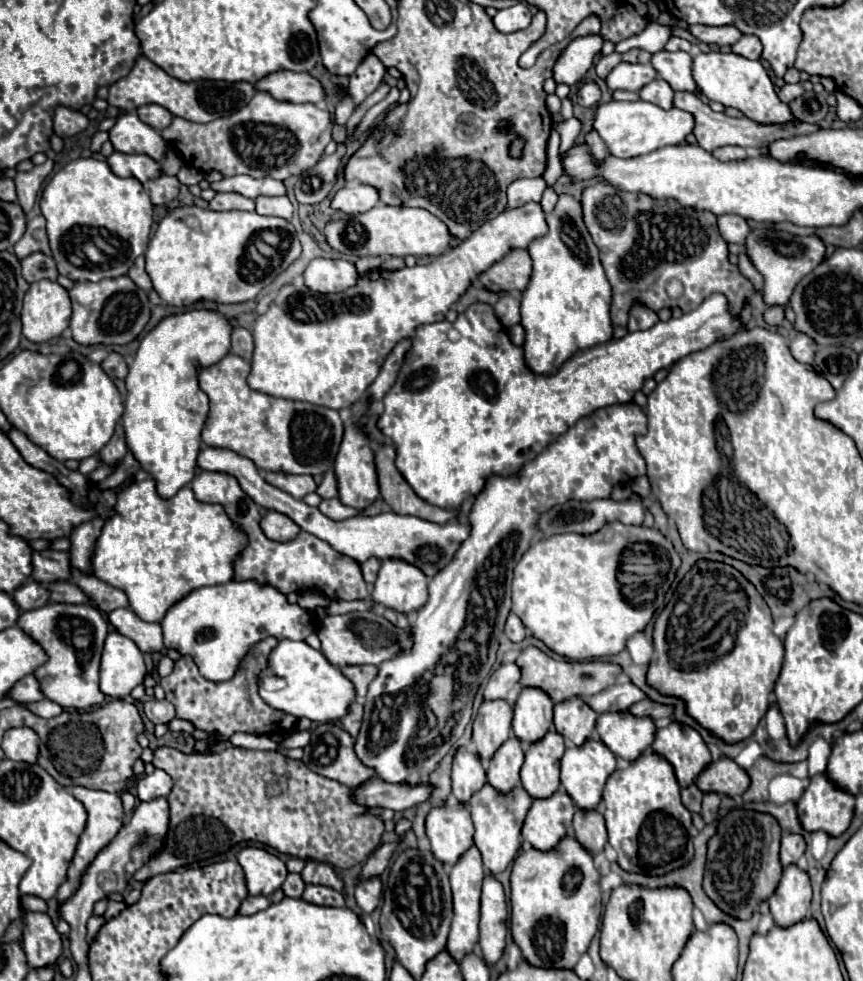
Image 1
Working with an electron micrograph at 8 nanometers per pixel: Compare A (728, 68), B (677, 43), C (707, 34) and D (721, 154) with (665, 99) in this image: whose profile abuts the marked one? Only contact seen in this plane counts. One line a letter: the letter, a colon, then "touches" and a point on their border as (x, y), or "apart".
A: apart
B: apart
C: apart
D: apart

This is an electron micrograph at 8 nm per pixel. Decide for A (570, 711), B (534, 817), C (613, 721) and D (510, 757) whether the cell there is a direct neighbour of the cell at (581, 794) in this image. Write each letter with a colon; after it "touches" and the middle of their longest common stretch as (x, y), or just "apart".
A: touches (581, 743)
B: touches (569, 795)
C: touches (606, 746)
D: apart

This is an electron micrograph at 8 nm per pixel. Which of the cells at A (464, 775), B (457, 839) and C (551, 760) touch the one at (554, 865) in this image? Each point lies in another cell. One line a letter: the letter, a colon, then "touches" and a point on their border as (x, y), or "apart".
A: apart
B: apart
C: apart

